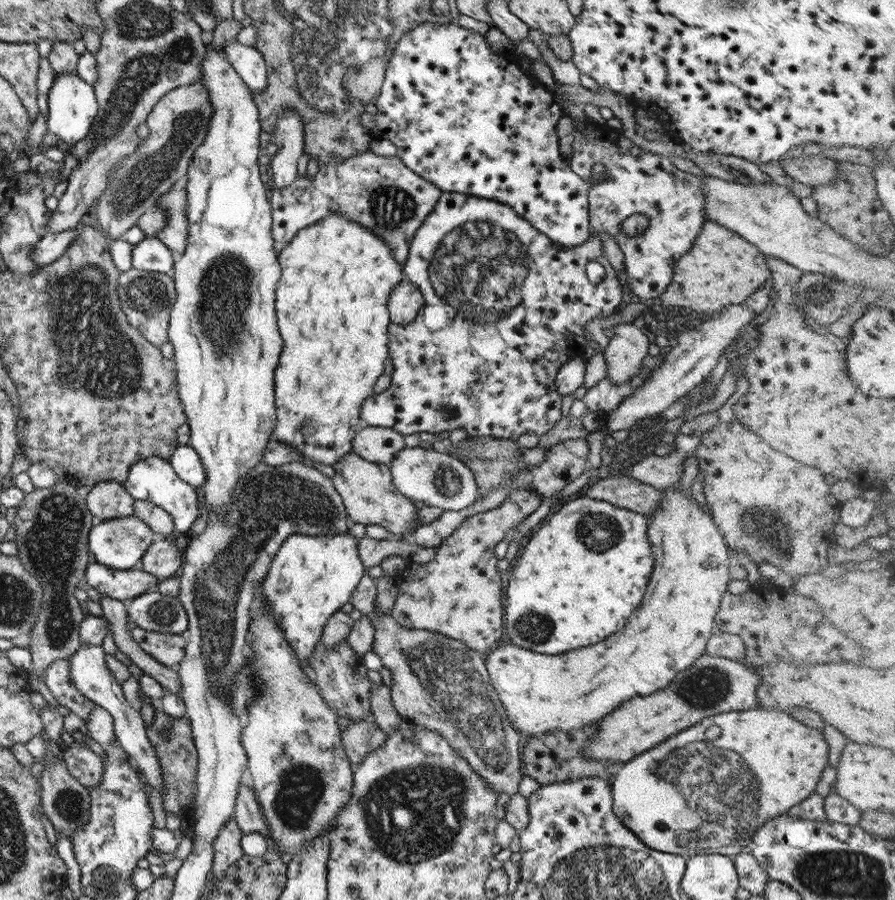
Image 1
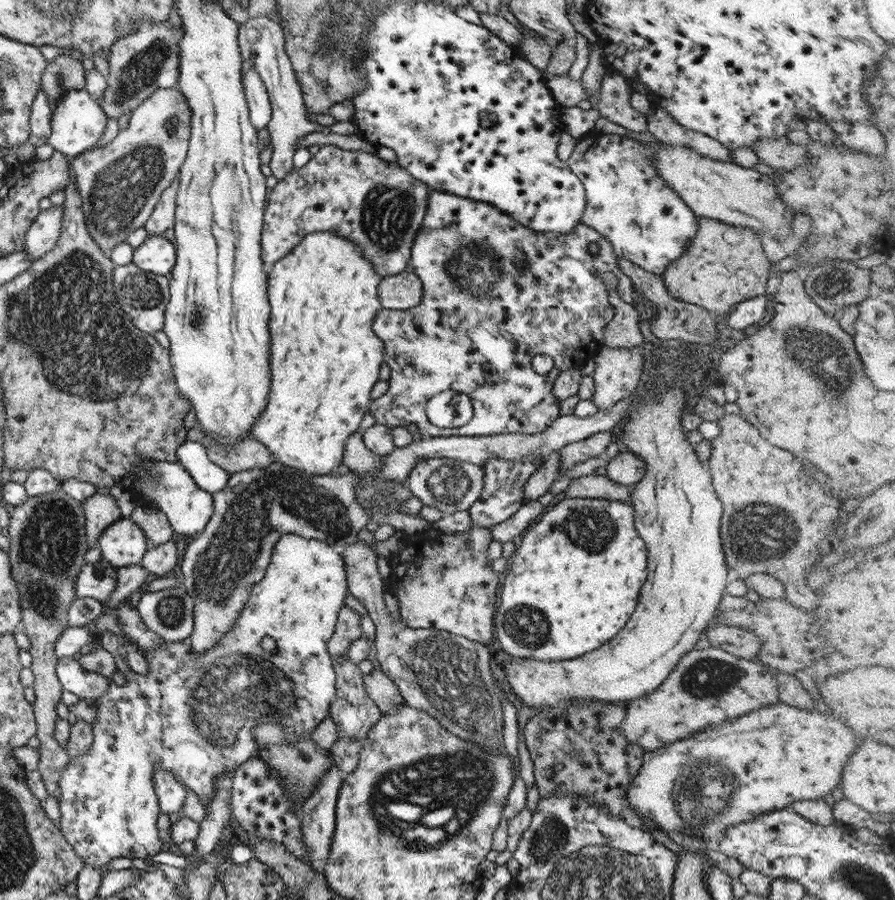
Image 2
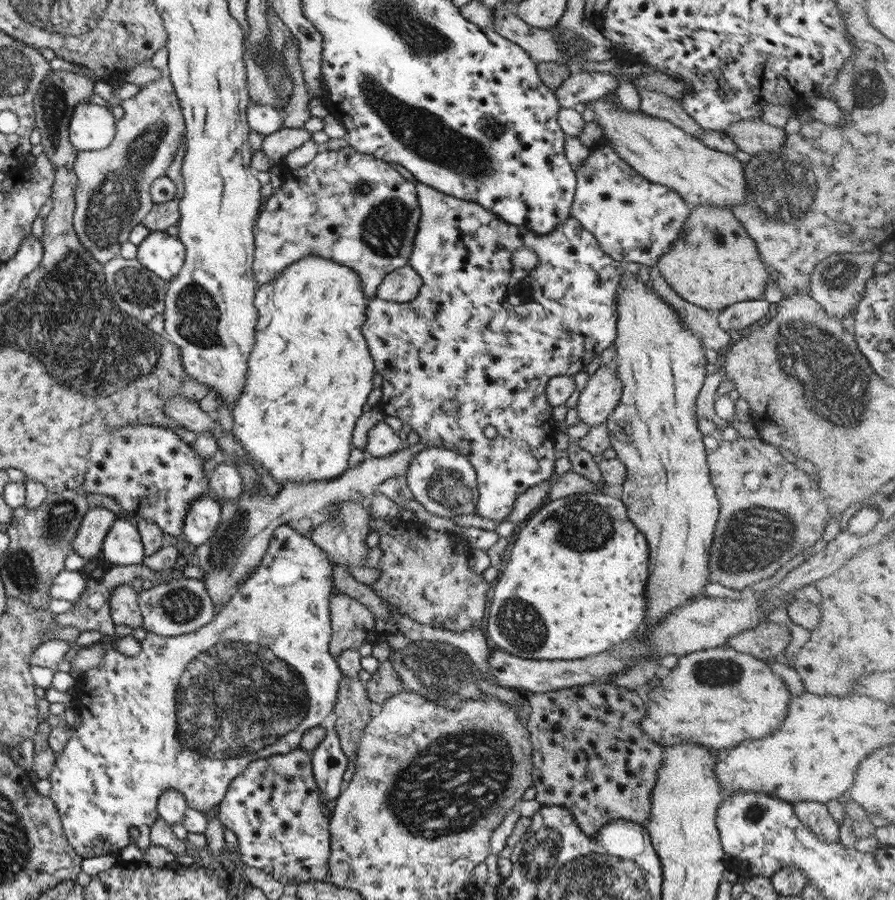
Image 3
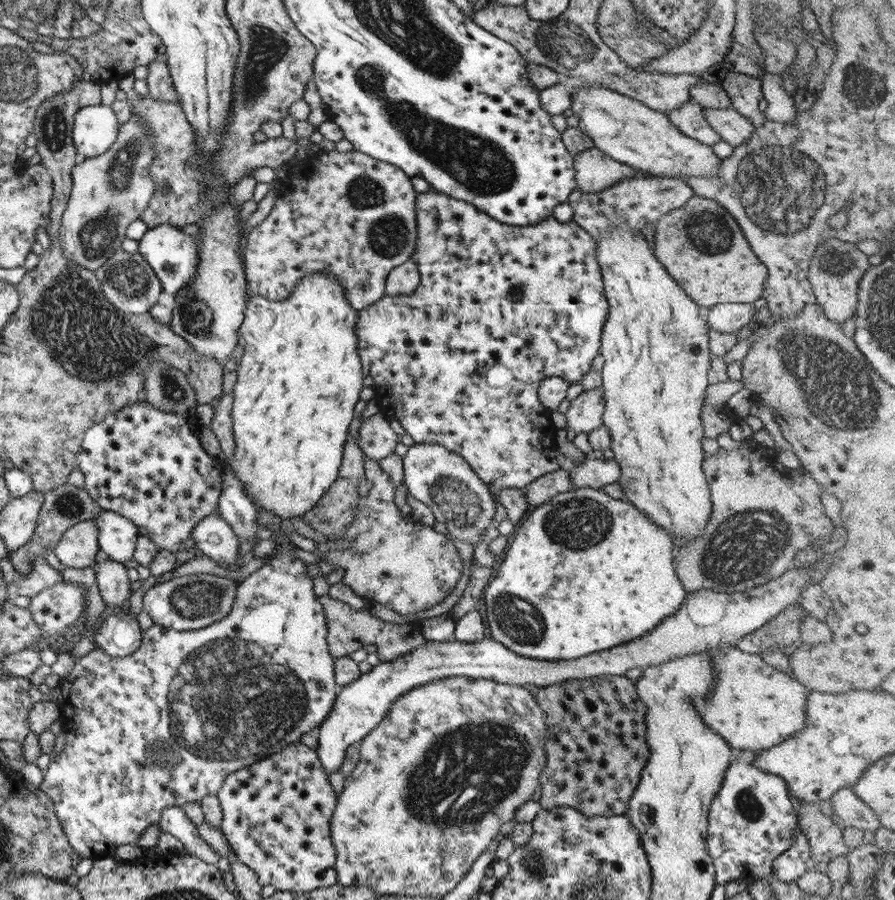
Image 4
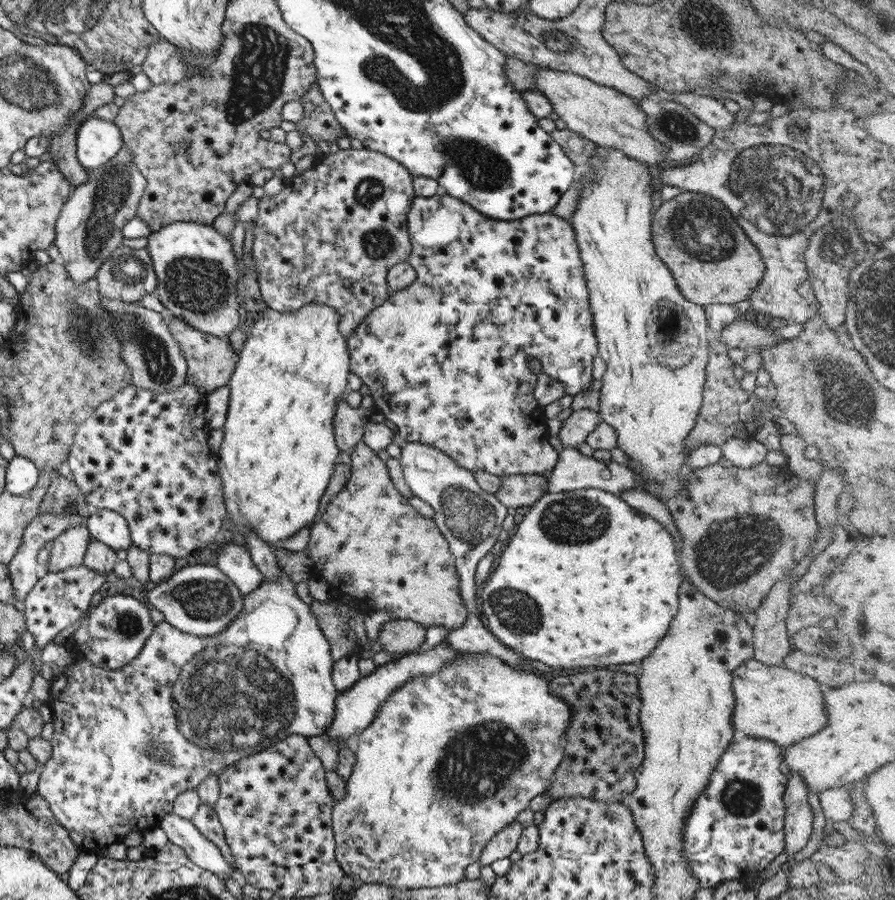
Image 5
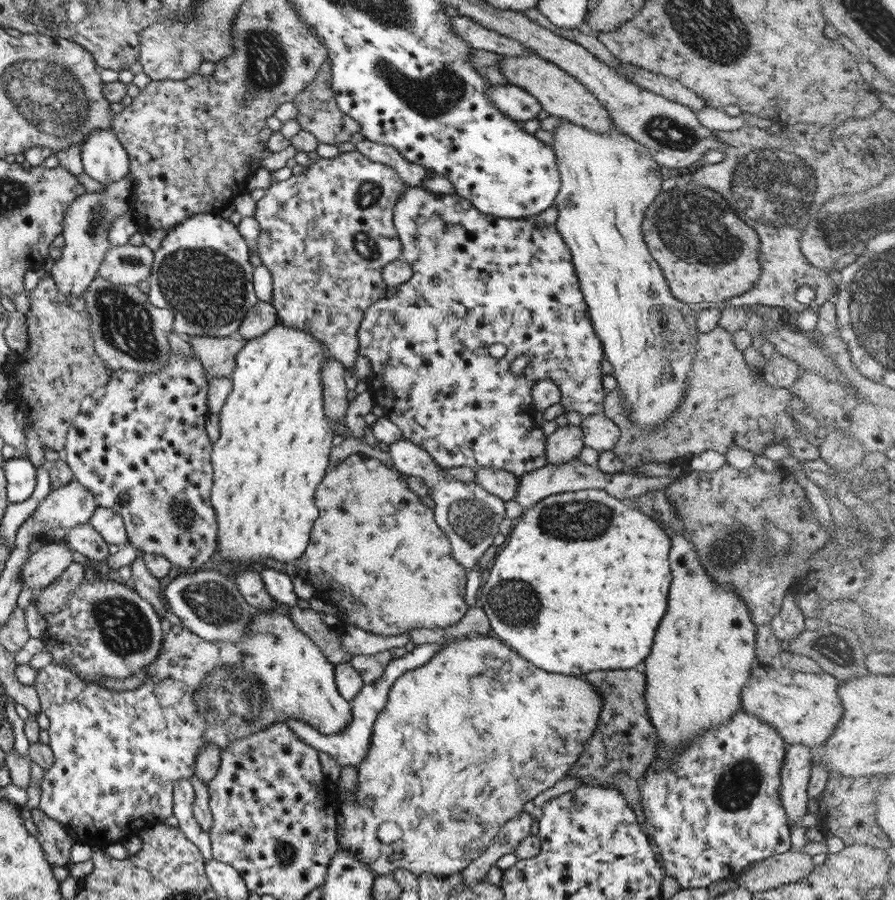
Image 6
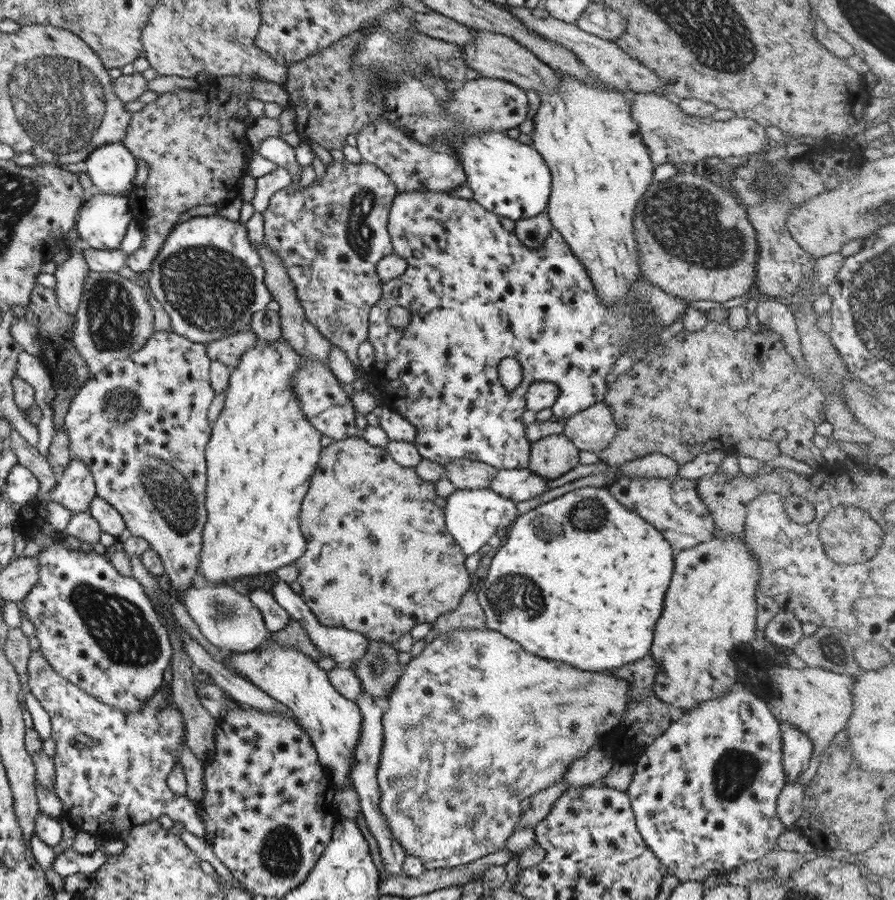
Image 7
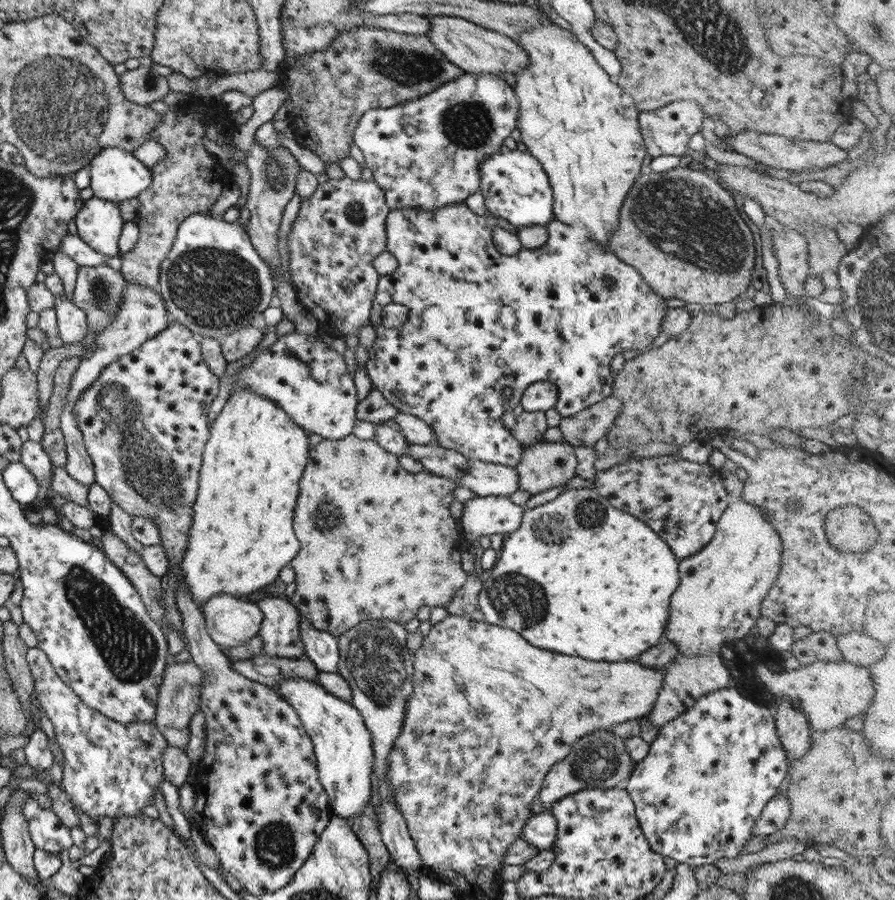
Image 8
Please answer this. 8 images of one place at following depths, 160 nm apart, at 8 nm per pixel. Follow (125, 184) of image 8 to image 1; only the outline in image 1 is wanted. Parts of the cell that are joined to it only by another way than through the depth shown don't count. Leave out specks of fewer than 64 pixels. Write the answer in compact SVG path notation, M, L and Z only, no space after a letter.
M75 73L55 75L47 93L46 132L55 135L62 147L68 144L69 148L75 143L81 142L83 136L89 132L97 109L91 85L81 80Z

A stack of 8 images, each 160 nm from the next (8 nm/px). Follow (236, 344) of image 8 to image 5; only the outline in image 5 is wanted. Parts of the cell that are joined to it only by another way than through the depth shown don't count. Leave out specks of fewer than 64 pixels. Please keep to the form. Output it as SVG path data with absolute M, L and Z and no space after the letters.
M166 313L163 319L166 321L167 333L171 335L185 360L186 382L195 387L199 394L205 396L221 386L227 386L238 357L229 343L186 325L179 316Z

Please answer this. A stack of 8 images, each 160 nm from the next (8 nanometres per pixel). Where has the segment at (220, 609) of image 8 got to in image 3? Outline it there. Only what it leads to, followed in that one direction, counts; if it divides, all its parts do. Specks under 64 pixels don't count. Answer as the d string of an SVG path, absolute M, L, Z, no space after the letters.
M173 579L169 583L154 584L137 595L142 628L159 636L179 636L209 623L215 615L214 604L201 579Z

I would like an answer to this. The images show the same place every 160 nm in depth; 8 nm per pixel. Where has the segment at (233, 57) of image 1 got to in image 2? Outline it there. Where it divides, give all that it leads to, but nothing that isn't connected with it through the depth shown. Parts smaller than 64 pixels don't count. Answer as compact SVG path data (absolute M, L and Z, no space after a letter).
M243 66L242 85L251 124L256 129L265 128L270 119L270 102L265 85L253 67Z

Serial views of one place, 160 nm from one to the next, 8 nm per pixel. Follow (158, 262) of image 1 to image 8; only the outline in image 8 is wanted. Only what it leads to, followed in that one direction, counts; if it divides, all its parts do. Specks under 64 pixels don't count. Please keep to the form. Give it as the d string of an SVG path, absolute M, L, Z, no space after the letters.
M190 214L179 222L169 252L161 261L158 278L157 291L170 321L182 324L194 336L204 338L221 339L231 332L250 326L249 322L269 306L271 296L275 294L271 270L255 252L246 228L237 221L225 222L208 214Z

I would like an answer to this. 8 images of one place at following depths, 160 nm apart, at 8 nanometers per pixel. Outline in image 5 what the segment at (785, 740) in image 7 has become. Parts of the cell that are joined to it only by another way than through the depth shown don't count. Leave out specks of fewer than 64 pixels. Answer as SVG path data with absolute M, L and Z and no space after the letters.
M790 772L786 787L782 794L785 815L783 820L783 833L785 848L788 856L799 852L809 840L811 833L812 812L807 803L809 790L802 778Z

